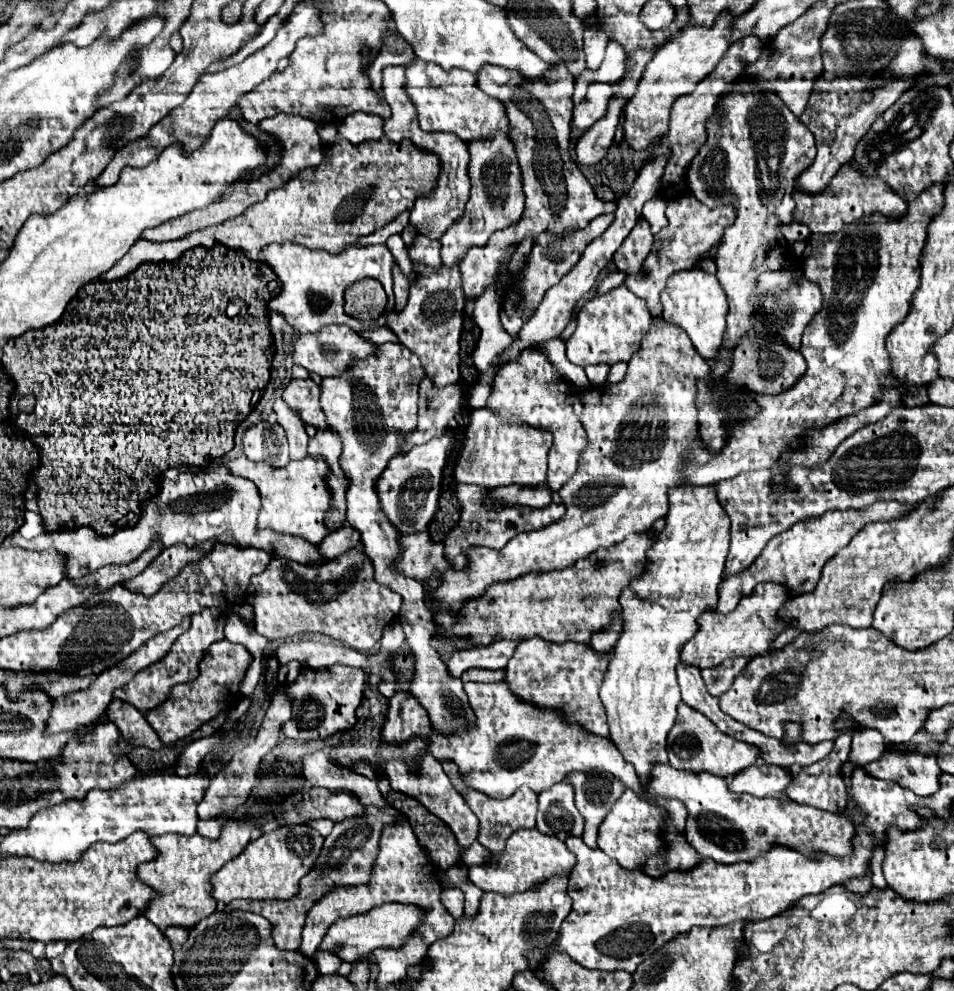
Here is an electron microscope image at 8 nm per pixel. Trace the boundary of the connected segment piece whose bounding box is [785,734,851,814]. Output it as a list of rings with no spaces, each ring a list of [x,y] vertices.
[[[841,734],[837,740],[835,740],[835,746],[833,746],[833,752],[813,764],[813,766],[805,766],[793,780],[793,784],[785,790],[787,796],[799,804],[813,804],[815,808],[819,810],[827,810],[827,812],[837,812],[841,814],[845,810],[845,804],[847,804],[847,788],[845,788],[845,782],[839,780],[839,768],[841,764],[847,760],[847,754],[851,750],[851,734]]]

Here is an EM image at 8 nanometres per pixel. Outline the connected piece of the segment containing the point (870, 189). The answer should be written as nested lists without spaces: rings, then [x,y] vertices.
[[[853,162],[841,166],[837,176],[833,176],[833,180],[827,184],[825,192],[817,196],[805,196],[803,192],[793,192],[793,200],[795,200],[793,220],[799,224],[807,224],[813,234],[839,232],[847,224],[861,220],[861,216],[883,214],[889,220],[899,220],[901,216],[907,214],[907,202],[903,198],[889,192],[889,188],[885,188],[885,184],[881,184],[879,180],[869,180],[861,176],[859,168]]]

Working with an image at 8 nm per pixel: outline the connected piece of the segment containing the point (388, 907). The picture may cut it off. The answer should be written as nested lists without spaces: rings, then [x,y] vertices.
[[[389,902],[377,908],[371,908],[369,912],[339,920],[337,924],[333,924],[333,928],[327,930],[323,942],[321,942],[321,950],[335,950],[337,944],[341,944],[339,956],[345,962],[357,962],[363,960],[367,956],[373,954],[373,950],[377,948],[393,948],[399,950],[403,948],[403,944],[415,936],[415,926],[419,926],[419,922],[425,918],[425,910],[413,904],[397,904],[397,902]]]

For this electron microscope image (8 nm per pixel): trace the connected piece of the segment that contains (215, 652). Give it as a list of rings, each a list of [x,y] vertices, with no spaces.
[[[229,640],[211,644],[207,656],[205,656],[205,662],[201,662],[199,676],[187,684],[177,684],[169,692],[169,696],[163,704],[159,704],[157,708],[147,712],[147,722],[157,732],[159,740],[165,746],[175,746],[179,740],[189,738],[205,722],[209,722],[223,710],[223,708],[217,708],[217,702],[221,702],[225,708],[229,708],[233,698],[241,698],[239,682],[243,678],[243,672],[251,664],[251,660],[253,660],[253,656],[243,644],[233,644]]]

